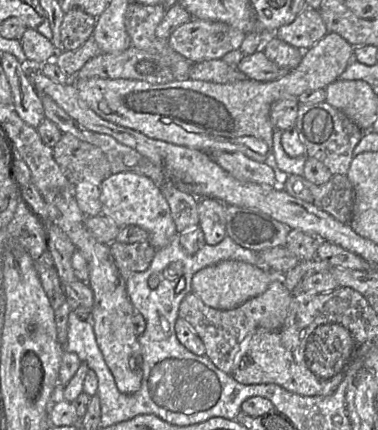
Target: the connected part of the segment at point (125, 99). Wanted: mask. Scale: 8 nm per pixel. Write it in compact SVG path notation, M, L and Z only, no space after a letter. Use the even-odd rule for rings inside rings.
M328 32L314 46L302 50L304 56L294 70L272 81L248 78L218 84L184 79L167 84L151 84L129 79L73 77L71 83L87 106L107 121L152 139L206 153L242 153L254 161L269 164L276 173L282 173L277 169L273 157L274 127L270 120L272 104L332 84L354 61L354 48L338 33Z

